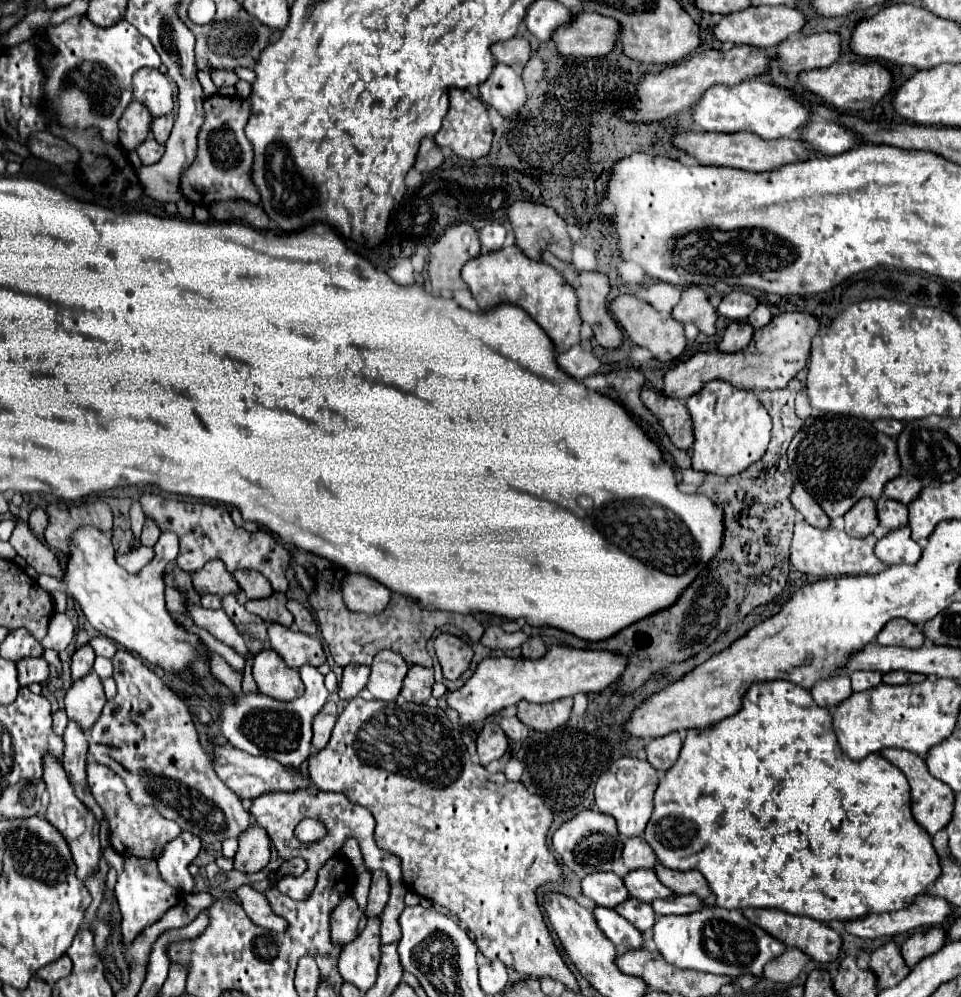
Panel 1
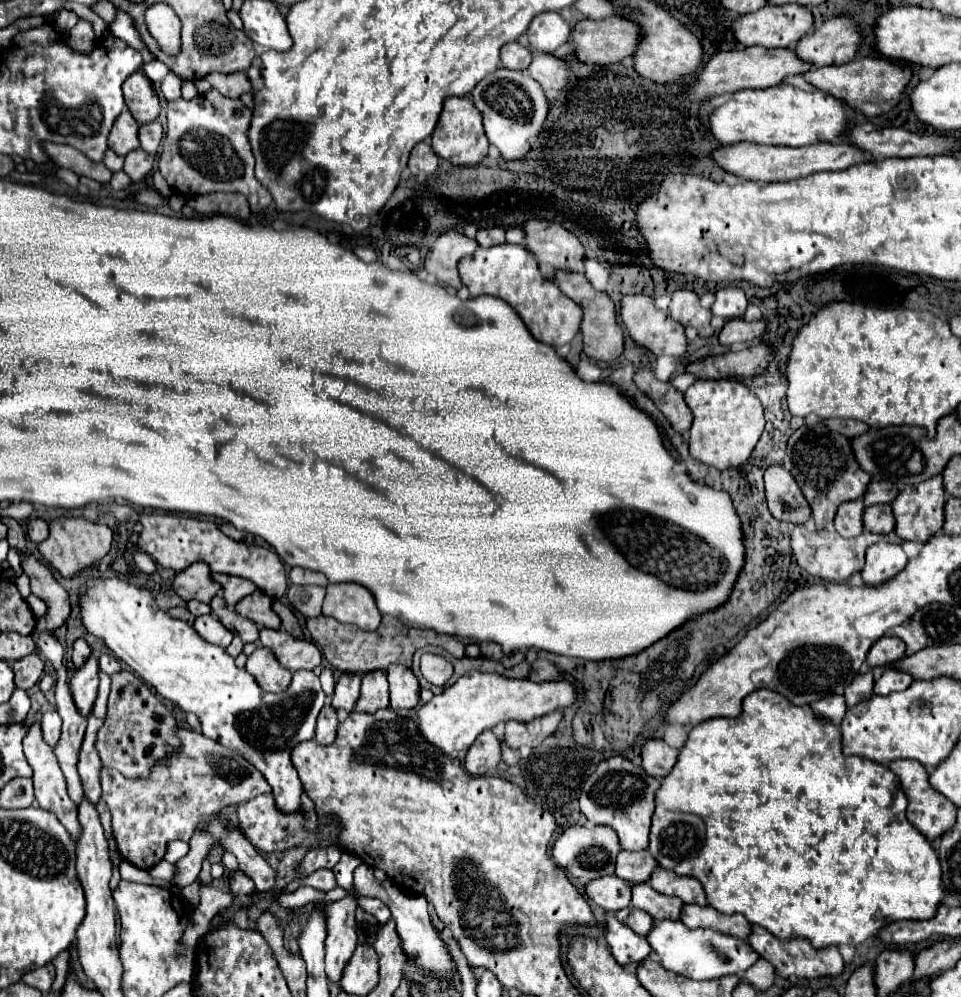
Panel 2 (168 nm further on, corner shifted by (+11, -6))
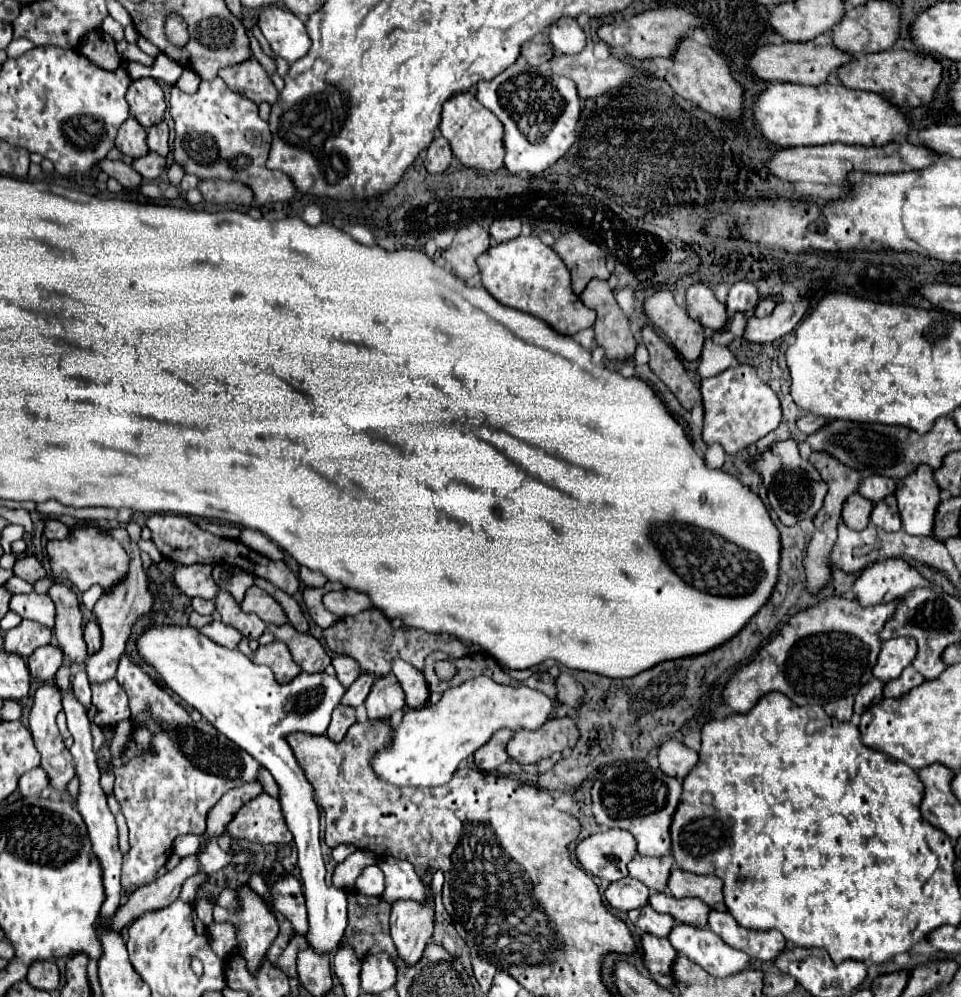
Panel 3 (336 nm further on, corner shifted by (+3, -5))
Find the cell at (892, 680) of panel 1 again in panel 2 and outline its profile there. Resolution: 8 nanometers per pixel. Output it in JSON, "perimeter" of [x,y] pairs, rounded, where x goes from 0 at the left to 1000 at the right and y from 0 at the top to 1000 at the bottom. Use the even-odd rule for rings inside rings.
{"perimeter":[[[923,669],[915,675],[915,679],[911,681],[911,695],[913,697],[925,697],[929,693],[940,693],[948,687],[950,679],[942,673],[935,673],[935,671],[929,671],[929,669]]]}

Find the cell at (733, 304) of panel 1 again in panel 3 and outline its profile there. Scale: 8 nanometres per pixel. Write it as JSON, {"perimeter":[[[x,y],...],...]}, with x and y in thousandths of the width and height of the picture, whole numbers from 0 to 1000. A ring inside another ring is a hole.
{"perimeter":[[[767,283],[761,287],[759,297],[757,297],[757,313],[765,315],[765,313],[784,313],[786,307],[790,303],[790,295],[788,289],[779,283]]]}

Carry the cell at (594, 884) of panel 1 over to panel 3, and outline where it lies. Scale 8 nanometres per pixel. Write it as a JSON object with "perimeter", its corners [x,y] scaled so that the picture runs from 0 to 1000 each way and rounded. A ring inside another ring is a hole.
{"perimeter":[[[650,881],[644,885],[636,885],[630,893],[630,901],[632,905],[642,911],[642,913],[661,913],[673,907],[675,901],[675,893],[669,885],[663,885],[661,881]]]}

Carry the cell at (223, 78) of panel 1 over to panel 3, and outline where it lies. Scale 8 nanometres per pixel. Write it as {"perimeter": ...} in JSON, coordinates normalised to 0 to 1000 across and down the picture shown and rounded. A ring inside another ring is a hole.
{"perimeter":[[[265,58],[255,60],[247,66],[230,68],[228,78],[232,78],[232,82],[240,90],[249,92],[251,96],[259,98],[265,104],[272,104],[272,102],[284,104],[290,94],[288,88],[284,86],[280,74],[274,70],[274,66]]]}

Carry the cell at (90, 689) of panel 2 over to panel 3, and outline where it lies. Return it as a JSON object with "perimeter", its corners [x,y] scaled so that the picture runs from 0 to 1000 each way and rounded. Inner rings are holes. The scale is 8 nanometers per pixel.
{"perimeter":[[[120,530],[116,532],[118,540],[126,544],[126,548],[130,550],[130,554],[134,556],[134,572],[130,576],[130,580],[126,580],[126,584],[122,584],[122,588],[118,588],[116,592],[111,592],[109,596],[105,596],[105,600],[101,602],[99,610],[97,610],[97,616],[99,616],[99,622],[105,630],[105,638],[107,638],[107,648],[101,656],[97,656],[91,664],[88,664],[88,670],[91,670],[91,676],[93,676],[93,684],[101,686],[101,684],[111,684],[116,680],[120,680],[120,672],[122,672],[122,664],[126,660],[126,656],[130,654],[130,644],[134,640],[134,634],[136,634],[136,628],[140,626],[140,622],[155,614],[157,608],[159,608],[159,594],[155,590],[155,580],[149,572],[149,564],[145,560],[145,548],[143,544],[138,544],[132,536],[130,530]]]}

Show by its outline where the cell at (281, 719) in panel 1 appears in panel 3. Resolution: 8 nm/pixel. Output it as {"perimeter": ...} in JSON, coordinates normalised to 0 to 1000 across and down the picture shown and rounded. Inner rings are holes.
{"perimeter":[[[157,628],[153,630],[140,644],[143,654],[147,662],[151,662],[155,668],[163,672],[163,676],[170,680],[174,690],[178,690],[182,696],[186,696],[197,708],[209,714],[209,718],[224,728],[230,736],[234,736],[238,742],[242,742],[249,750],[259,754],[270,766],[274,766],[286,780],[290,788],[290,804],[297,818],[297,824],[305,837],[305,843],[309,847],[311,855],[311,877],[317,891],[317,903],[319,903],[319,925],[322,933],[317,937],[317,943],[322,951],[326,951],[328,957],[344,957],[353,951],[355,941],[361,931],[361,897],[357,893],[342,893],[338,887],[338,867],[334,861],[334,847],[332,847],[332,810],[326,800],[326,788],[317,780],[315,772],[311,770],[305,752],[299,748],[297,740],[303,734],[319,734],[319,736],[340,736],[340,728],[344,722],[347,710],[355,704],[355,698],[359,696],[359,690],[353,686],[349,678],[340,678],[338,674],[319,676],[313,674],[309,680],[305,680],[301,686],[288,686],[284,680],[284,674],[278,668],[263,666],[253,654],[238,652],[232,648],[226,648],[222,642],[213,640],[205,630],[201,628]]]}

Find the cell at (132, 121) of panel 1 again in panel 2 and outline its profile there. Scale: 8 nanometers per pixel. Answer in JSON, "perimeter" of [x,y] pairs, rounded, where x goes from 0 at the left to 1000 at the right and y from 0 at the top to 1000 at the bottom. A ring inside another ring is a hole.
{"perimeter":[[[130,109],[113,135],[113,147],[122,153],[122,155],[132,155],[134,151],[145,149],[145,139],[143,139],[143,131],[145,131],[145,123],[138,119],[138,115],[134,115],[134,111]]]}

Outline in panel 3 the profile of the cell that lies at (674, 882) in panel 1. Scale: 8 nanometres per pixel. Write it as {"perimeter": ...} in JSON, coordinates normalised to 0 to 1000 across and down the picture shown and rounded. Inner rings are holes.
{"perimeter":[[[700,873],[696,879],[696,897],[702,901],[713,901],[721,899],[732,903],[736,909],[742,913],[754,915],[752,907],[752,895],[750,895],[752,885],[746,879],[725,879],[719,875],[711,873]]]}

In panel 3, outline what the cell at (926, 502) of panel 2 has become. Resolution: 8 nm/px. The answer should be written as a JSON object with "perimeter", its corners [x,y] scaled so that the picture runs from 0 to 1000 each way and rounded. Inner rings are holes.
{"perimeter":[[[956,467],[946,479],[933,483],[933,506],[938,514],[940,532],[950,538],[969,538],[973,516],[977,508],[979,489],[971,479],[967,467]]]}

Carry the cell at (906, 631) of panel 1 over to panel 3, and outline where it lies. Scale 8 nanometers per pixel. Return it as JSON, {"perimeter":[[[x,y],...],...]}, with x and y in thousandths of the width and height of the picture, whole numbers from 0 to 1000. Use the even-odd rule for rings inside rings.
{"perimeter":[[[927,640],[919,644],[915,662],[908,670],[911,680],[915,680],[917,684],[935,680],[940,670],[948,666],[952,656],[954,656],[954,644],[950,640]]]}

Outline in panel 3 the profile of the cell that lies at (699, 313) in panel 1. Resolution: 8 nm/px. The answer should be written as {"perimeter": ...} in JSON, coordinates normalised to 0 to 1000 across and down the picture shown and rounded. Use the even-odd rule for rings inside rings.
{"perimeter":[[[721,285],[715,289],[715,313],[721,321],[729,323],[732,329],[744,333],[748,333],[757,323],[754,305],[750,305],[734,285]]]}

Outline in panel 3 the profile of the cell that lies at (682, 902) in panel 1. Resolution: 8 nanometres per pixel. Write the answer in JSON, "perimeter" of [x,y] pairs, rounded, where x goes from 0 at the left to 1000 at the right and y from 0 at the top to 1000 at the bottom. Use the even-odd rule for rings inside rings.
{"perimeter":[[[740,913],[738,915],[738,931],[748,937],[754,947],[759,947],[761,951],[773,953],[775,957],[779,957],[781,961],[790,961],[790,963],[806,963],[809,957],[817,951],[817,941],[813,935],[809,933],[779,933],[773,931],[765,925],[765,921],[759,915],[746,915]]]}

